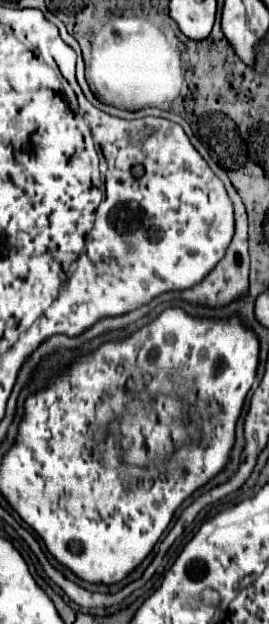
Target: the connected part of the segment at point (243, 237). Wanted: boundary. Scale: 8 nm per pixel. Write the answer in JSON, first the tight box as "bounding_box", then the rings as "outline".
{"bounding_box":[176,167,250,307],"outline":[[[212,167],[212,169],[214,169],[214,173],[222,179],[222,183],[224,183],[224,187],[226,187],[226,191],[228,191],[228,197],[230,197],[232,203],[234,203],[234,223],[236,223],[234,239],[230,241],[232,245],[228,245],[226,255],[218,261],[218,265],[216,265],[198,285],[194,285],[192,289],[180,291],[176,297],[186,299],[186,301],[192,301],[192,303],[202,303],[202,305],[216,305],[216,307],[220,307],[220,305],[226,305],[226,303],[234,301],[236,297],[240,297],[240,295],[244,295],[244,293],[248,291],[248,265],[250,265],[250,261],[248,261],[248,219],[246,219],[244,205],[242,205],[238,193],[232,189],[232,183],[228,181],[226,173],[224,173],[220,167]]]}

